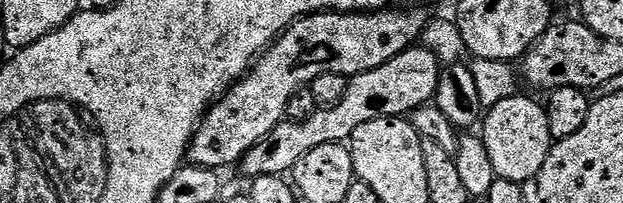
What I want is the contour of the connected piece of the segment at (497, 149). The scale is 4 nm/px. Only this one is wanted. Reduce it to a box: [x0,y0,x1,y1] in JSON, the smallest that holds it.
[481,94,553,185]

